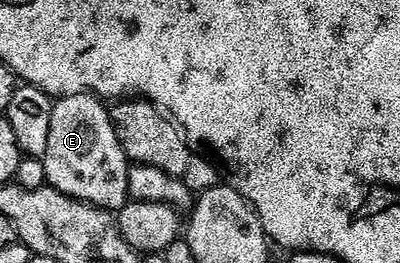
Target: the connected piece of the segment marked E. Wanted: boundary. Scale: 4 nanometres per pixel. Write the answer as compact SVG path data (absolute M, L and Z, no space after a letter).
M91 92L71 94L56 102L54 120L50 122L50 144L46 148L42 161L48 177L47 185L53 190L60 190L71 198L77 198L80 202L89 202L92 206L99 206L109 212L118 212L130 201L129 156L120 142L116 124L112 120L111 109L106 105L105 99Z

